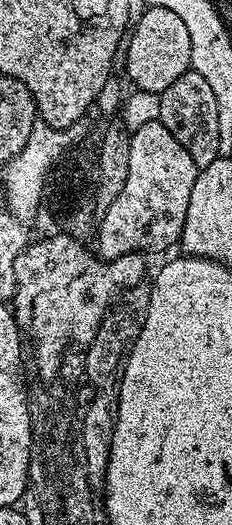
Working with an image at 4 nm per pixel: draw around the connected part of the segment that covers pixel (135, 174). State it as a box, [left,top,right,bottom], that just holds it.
[95,120,198,260]

